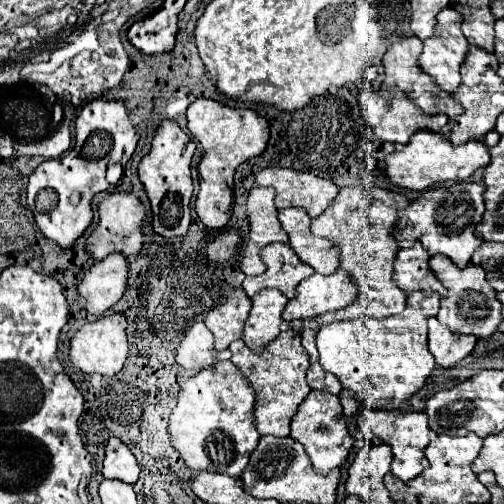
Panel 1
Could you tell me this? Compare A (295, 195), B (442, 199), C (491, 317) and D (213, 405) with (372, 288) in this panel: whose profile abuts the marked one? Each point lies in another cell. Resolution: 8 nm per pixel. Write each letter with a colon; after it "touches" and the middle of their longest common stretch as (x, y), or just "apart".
A: touches (328, 206)
B: touches (395, 224)
C: apart
D: apart

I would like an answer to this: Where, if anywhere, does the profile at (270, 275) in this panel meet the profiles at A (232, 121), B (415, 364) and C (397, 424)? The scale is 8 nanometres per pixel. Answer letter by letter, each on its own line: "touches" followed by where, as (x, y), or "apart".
A: apart
B: apart
C: apart

